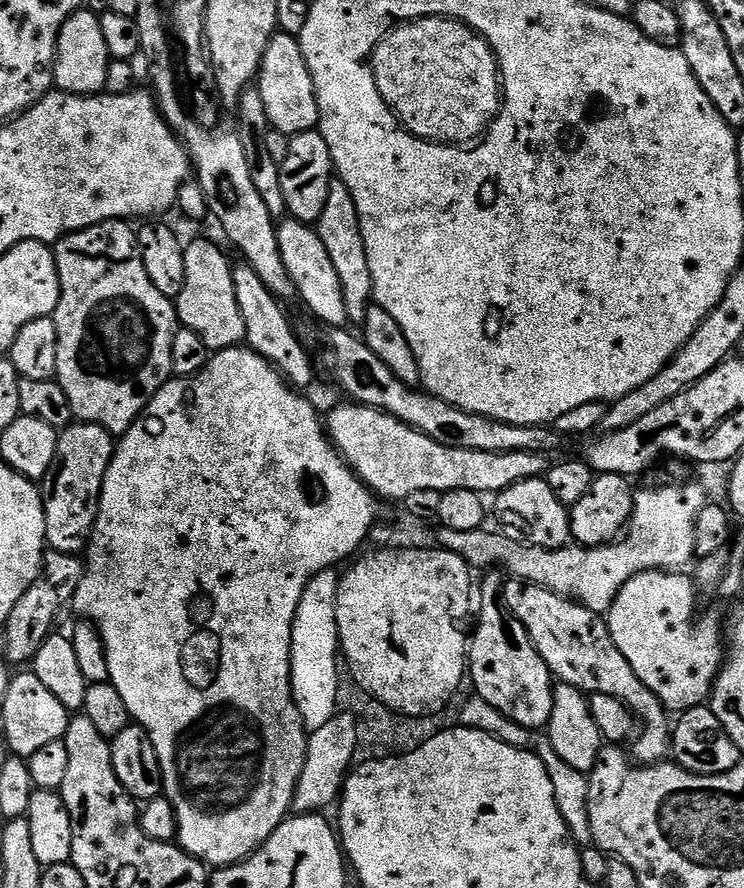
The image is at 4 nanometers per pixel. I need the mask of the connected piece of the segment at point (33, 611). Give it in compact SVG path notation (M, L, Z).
M45 551L40 576L28 587L26 594L22 594L22 598L18 598L14 610L10 610L7 624L2 628L4 640L8 643L3 655L9 665L24 666L36 659L42 642L53 631L52 623L55 622L56 615L63 610L64 604L66 608L71 601L77 586L82 582L85 571L85 561L79 555L71 552Z

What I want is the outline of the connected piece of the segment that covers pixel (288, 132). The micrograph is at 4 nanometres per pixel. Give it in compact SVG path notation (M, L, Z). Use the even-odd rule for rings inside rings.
M273 35L264 51L258 73L258 90L265 103L269 125L276 128L284 138L297 136L300 132L311 132L320 123L320 107L316 101L316 86L308 69L306 58L295 35Z

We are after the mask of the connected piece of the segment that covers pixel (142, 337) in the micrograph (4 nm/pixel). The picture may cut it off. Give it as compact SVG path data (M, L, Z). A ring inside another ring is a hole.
M103 220L101 224L94 224L89 228L83 228L80 232L69 232L55 241L56 269L60 275L60 301L54 313L56 329L58 330L58 366L56 367L56 383L62 386L66 398L70 398L73 417L85 424L97 424L102 426L113 437L119 438L128 431L129 426L143 413L152 401L152 396L164 384L168 383L173 375L172 371L172 343L178 327L178 317L173 311L174 304L169 297L161 294L150 282L146 274L146 266L140 257L138 236L133 225L122 220Z

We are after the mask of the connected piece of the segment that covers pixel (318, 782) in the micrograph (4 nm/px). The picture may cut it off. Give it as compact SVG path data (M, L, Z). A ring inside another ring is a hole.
M338 712L326 722L326 725L309 733L307 758L302 774L299 775L298 786L295 788L295 798L292 808L299 815L309 815L323 811L324 807L332 805L343 791L344 781L353 767L352 758L358 748L358 726L350 714Z

